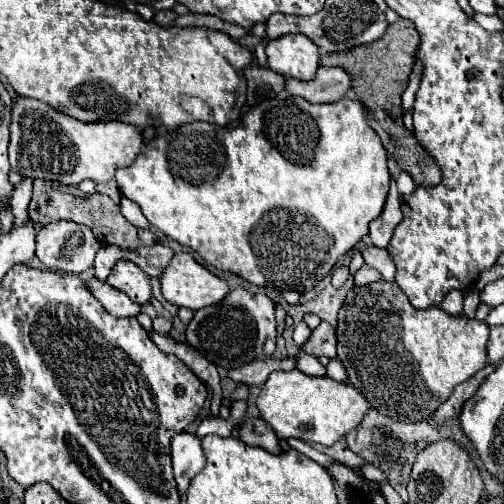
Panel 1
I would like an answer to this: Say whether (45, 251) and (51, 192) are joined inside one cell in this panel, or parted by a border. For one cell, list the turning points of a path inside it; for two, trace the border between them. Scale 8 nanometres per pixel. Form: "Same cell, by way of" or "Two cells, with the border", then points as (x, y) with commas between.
Two cells, with the border (42, 227), (63, 220), (81, 223), (92, 230), (96, 239), (100, 240), (101, 245)

